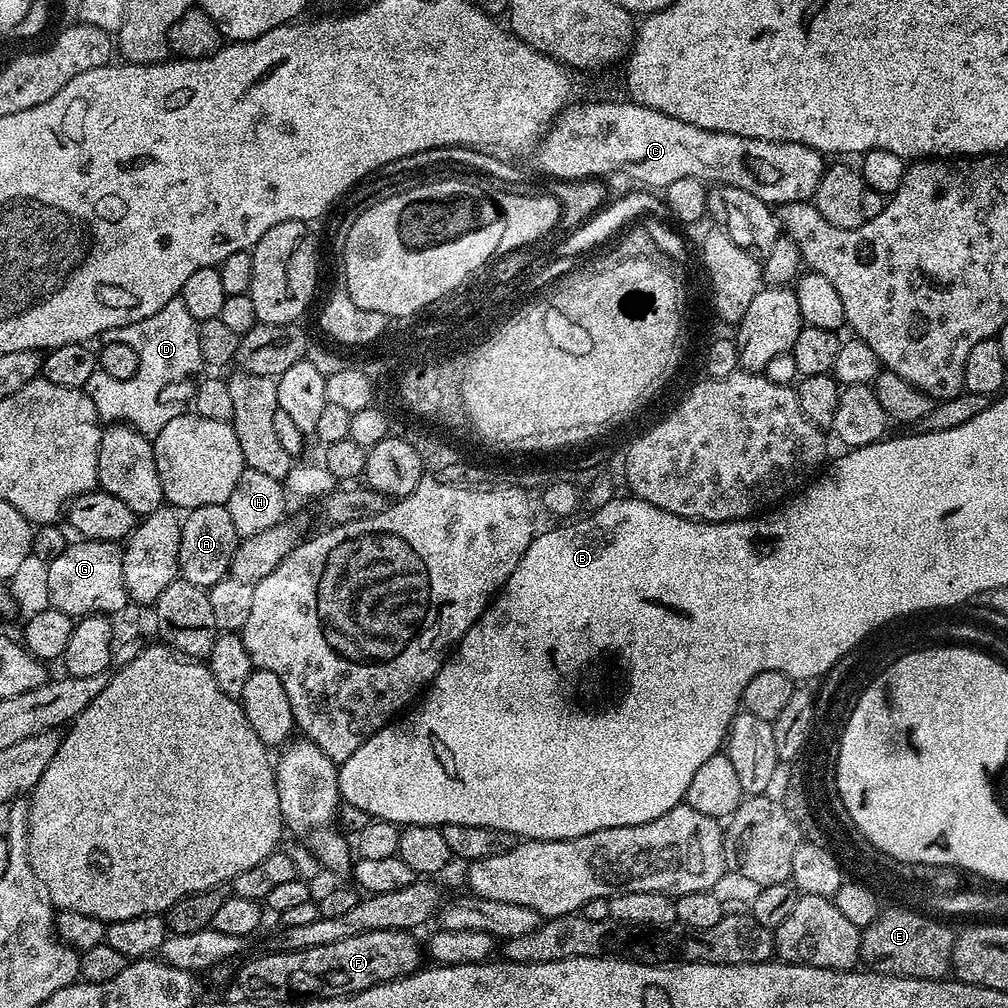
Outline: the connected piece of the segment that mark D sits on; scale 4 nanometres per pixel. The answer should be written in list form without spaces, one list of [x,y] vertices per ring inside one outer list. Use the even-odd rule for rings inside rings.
[[[178,298],[166,302],[158,314],[150,314],[150,318],[142,318],[142,322],[116,329],[114,339],[126,342],[126,346],[134,349],[134,354],[138,354],[140,369],[129,380],[114,380],[99,370],[90,374],[90,382],[86,382],[84,391],[90,402],[94,402],[94,410],[101,421],[123,422],[138,429],[143,436],[155,438],[162,426],[166,426],[166,422],[170,422],[174,415],[173,409],[168,409],[160,401],[160,395],[171,384],[194,375],[204,364],[202,350],[199,349],[199,329],[194,314],[186,310],[186,302]]]

